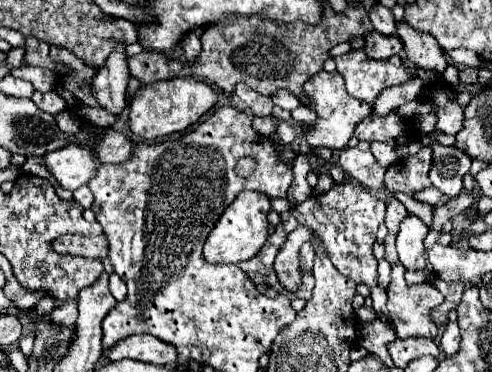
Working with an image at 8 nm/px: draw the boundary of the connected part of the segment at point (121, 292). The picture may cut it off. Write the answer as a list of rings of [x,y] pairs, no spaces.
[[[111,274],[111,278],[109,278],[109,290],[117,298],[117,302],[127,296],[127,286],[125,286],[125,282],[117,274]]]

